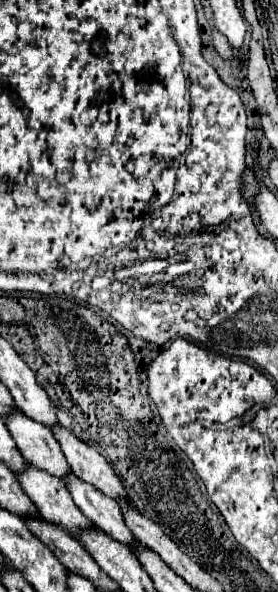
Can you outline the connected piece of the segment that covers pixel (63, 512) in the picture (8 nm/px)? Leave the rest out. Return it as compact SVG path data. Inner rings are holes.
M27 464L25 470L17 472L17 482L33 500L37 510L41 510L43 518L59 524L71 536L75 536L77 528L91 526L91 522L75 506L61 478L45 474L45 470L37 470L33 464Z

